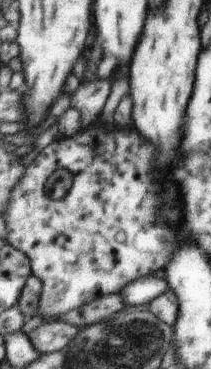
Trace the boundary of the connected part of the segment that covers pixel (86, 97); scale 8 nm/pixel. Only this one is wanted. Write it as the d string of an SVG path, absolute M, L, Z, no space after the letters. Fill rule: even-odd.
M95 80L83 84L75 94L63 92L50 108L48 116L59 119L67 110L76 108L81 112L81 127L85 128L101 120L101 112L111 96L111 80Z

